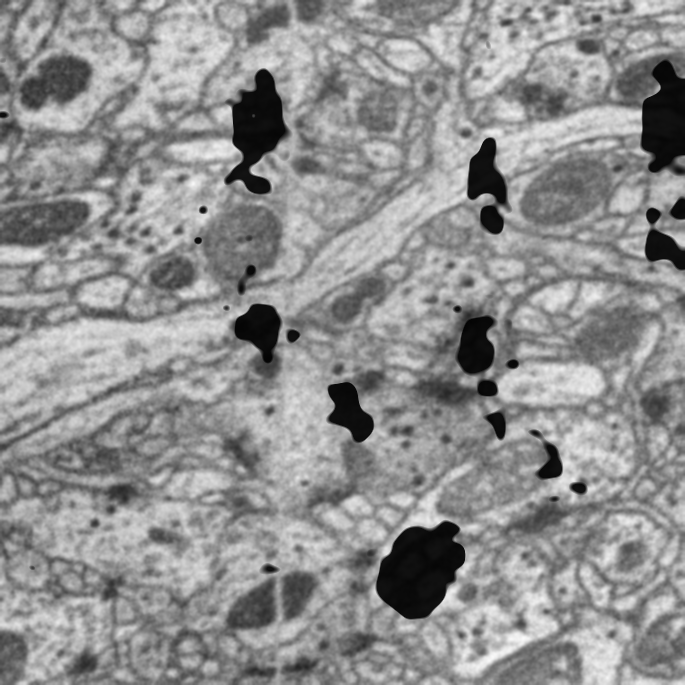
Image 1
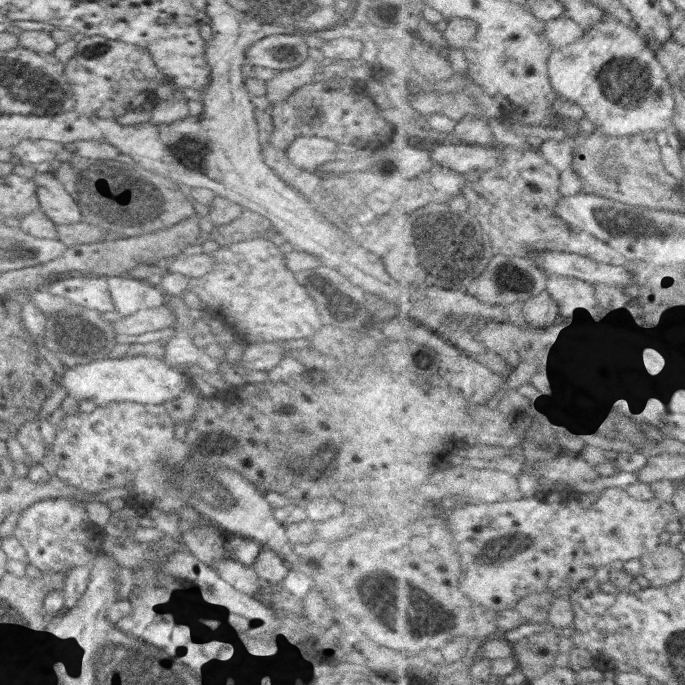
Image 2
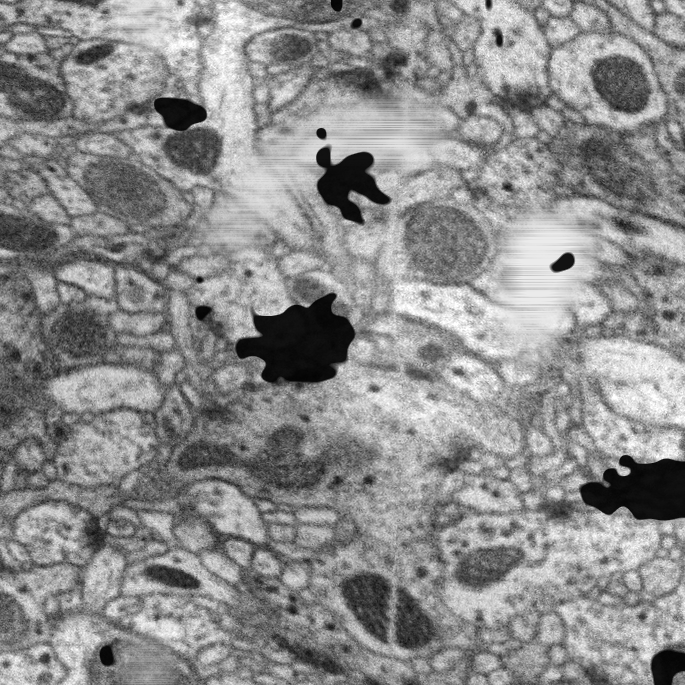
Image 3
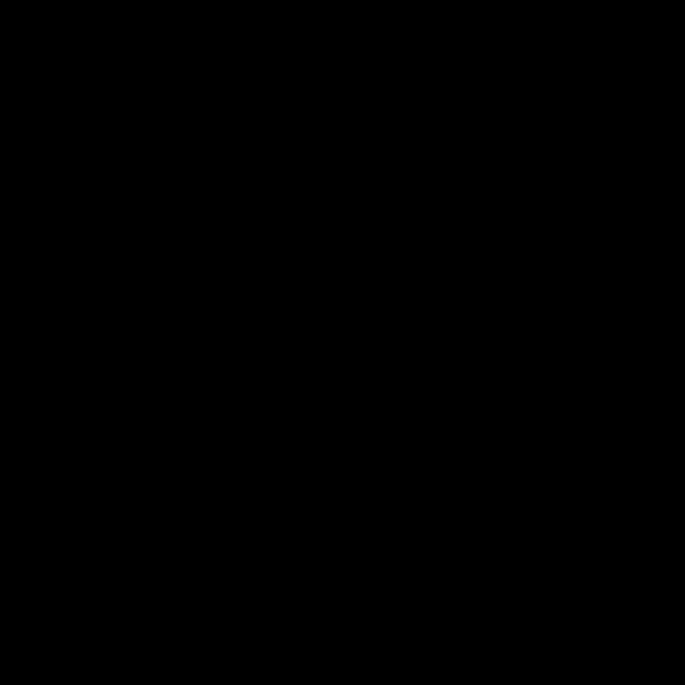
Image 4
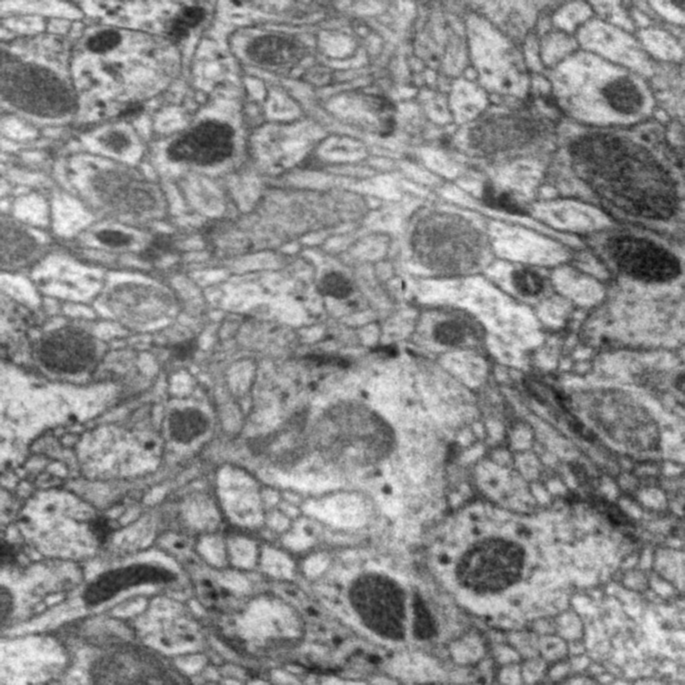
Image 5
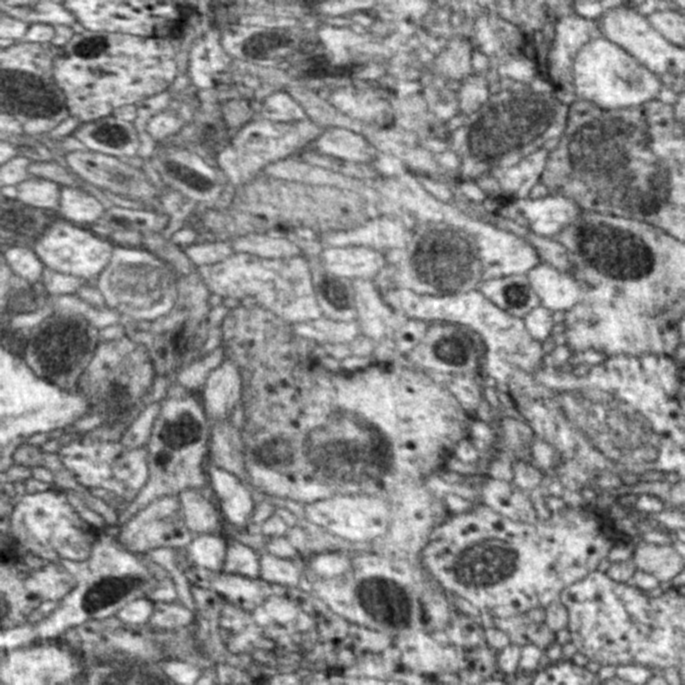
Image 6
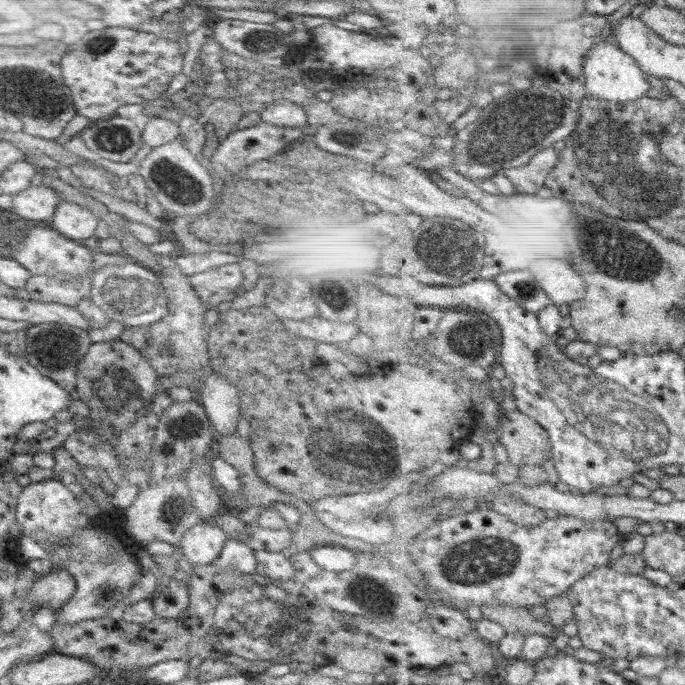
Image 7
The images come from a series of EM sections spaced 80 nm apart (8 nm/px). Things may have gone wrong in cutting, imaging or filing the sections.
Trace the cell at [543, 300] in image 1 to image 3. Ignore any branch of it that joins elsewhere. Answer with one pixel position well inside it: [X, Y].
[132, 290]

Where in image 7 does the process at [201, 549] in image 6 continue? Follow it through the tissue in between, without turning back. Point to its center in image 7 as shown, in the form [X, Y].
[200, 545]

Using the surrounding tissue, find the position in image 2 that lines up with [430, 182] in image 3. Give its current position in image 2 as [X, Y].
[431, 188]

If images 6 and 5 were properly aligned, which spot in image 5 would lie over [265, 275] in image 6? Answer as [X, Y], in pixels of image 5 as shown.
[273, 287]

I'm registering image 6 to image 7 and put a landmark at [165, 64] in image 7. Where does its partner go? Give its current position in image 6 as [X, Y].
[160, 66]

